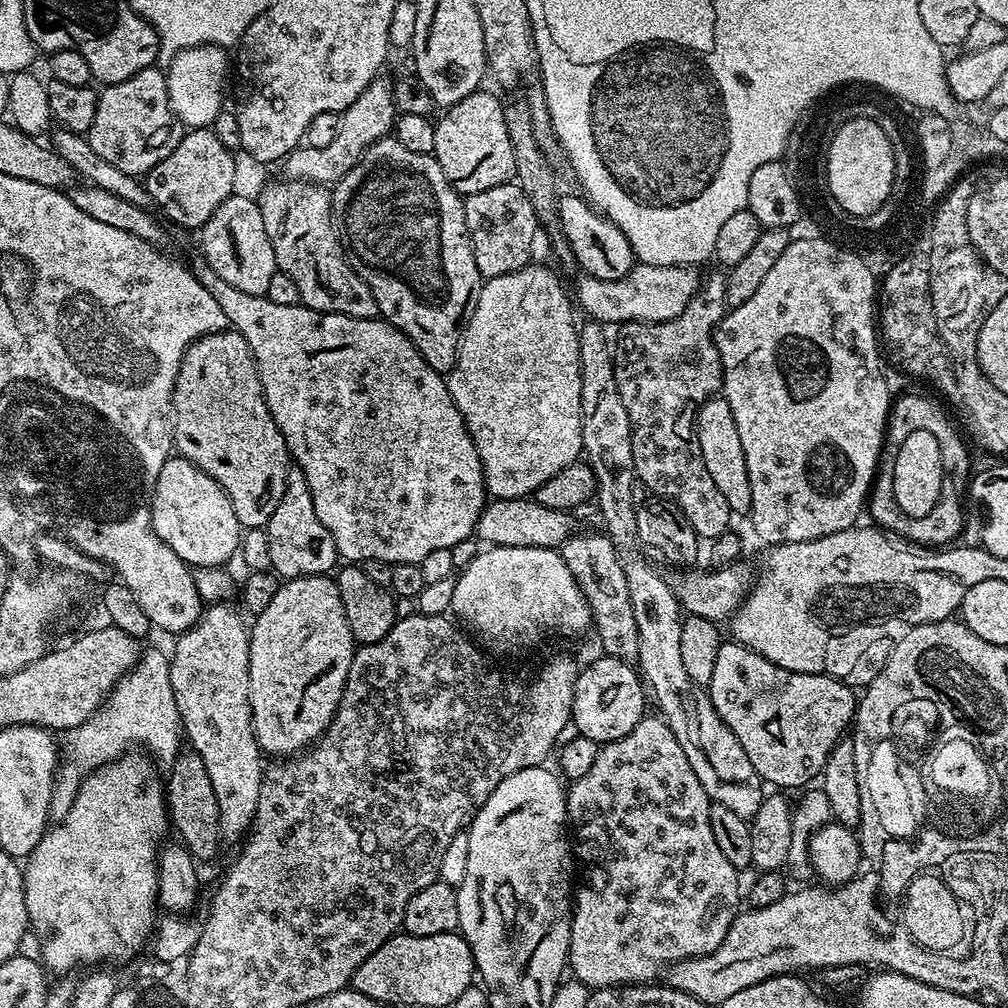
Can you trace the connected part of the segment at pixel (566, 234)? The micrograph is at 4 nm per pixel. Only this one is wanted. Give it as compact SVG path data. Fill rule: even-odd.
M561 195L556 202L558 218L561 220L561 237L568 243L572 256L584 267L587 275L599 280L617 280L634 267L632 247L618 225L601 214L583 195Z

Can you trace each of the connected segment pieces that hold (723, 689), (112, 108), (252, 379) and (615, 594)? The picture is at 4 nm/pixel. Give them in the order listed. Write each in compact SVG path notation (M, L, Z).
M735 642L721 643L718 650L718 659L714 662L714 678L710 678L710 682L706 686L706 693L709 699L712 700L714 710L721 716L722 722L733 731L734 737L738 738L738 742L742 744L743 750L746 750L746 755L750 758L750 763L754 766L754 770L765 785L774 787L776 790L784 790L780 788L800 788L803 784L808 784L812 779L819 777L823 773L826 762L830 758L830 754L834 750L834 746L845 739L847 730L853 723L856 715L856 705L858 703L857 693L852 693L847 688L843 679L834 676L825 676L823 674L810 674L809 672L788 672L782 666L778 666L774 662L770 662L766 658L762 658L762 654L758 654L754 650L750 650L746 646Z
M153 66L134 74L134 78L126 78L126 82L107 85L98 98L94 126L86 133L88 145L98 158L106 158L110 166L118 166L118 170L135 177L147 174L154 165L162 162L185 133L171 110L166 75L158 69Z
M234 330L212 332L189 344L172 386L170 416L174 421L175 451L222 486L234 506L241 529L264 528L284 493L290 457L286 442L266 406L260 375L242 334Z
M574 534L560 545L558 551L588 600L588 609L592 611L592 628L604 647L603 651L619 660L636 662L639 658L639 630L631 608L630 590L624 568L607 535Z

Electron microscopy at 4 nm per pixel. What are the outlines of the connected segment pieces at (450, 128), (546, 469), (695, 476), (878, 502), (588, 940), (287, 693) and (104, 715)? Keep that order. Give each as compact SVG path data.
M485 90L472 92L462 102L453 104L443 113L441 120L435 121L434 150L442 174L452 184L461 197L478 194L478 190L490 190L490 186L507 184L516 175L514 149L507 133L505 105L500 105L496 96Z
M532 262L532 263L529 263L529 265L528 265L528 267L527 267L527 268L519 268L519 269L518 269L518 270L514 270L514 271L513 271L513 272L511 272L511 273L510 273L510 274L502 274L502 275L501 275L501 276L490 276L490 277L487 277L487 279L485 279L485 280L484 280L484 281L483 281L483 283L481 283L481 285L480 285L480 293L479 293L479 294L478 294L478 302L477 302L477 303L476 303L476 305L475 305L475 306L474 306L474 310L473 310L473 311L472 311L472 317L470 317L470 319L468 319L468 324L467 324L467 326L465 326L465 327L464 327L464 332L463 332L463 334L461 334L461 336L460 336L460 349L459 349L459 350L458 350L458 354L457 354L457 355L456 355L456 365L454 365L454 367L453 367L453 368L452 368L452 371L451 371L451 372L449 372L449 373L447 373L447 376L446 376L446 379L447 379L447 381L448 381L448 389L449 389L449 390L450 390L450 398L454 398L454 406L458 406L458 410L459 410L459 411L460 411L460 413L462 413L462 415L464 415L464 421L465 421L465 422L466 422L466 430L467 430L467 431L468 431L468 433L469 433L469 434L470 434L470 438L471 438L471 439L472 439L472 441L473 441L473 442L474 442L474 446L475 446L475 447L476 447L476 449L477 449L477 450L478 450L478 458L479 458L479 459L480 459L480 461L481 461L481 462L482 462L482 466L483 466L483 467L484 467L484 484L485 484L485 485L486 485L486 486L487 486L487 487L488 487L488 494L489 494L489 497L492 497L492 498L495 498L495 499L498 499L498 500L522 500L522 499L525 499L525 498L528 498L528 497L531 497L531 496L532 496L532 495L533 495L533 494L535 494L535 492L536 492L536 491L537 491L537 490L538 490L538 486L542 486L542 482L546 482L546 478L554 478L554 474L558 474L558 470L562 470L562 469L563 469L563 468L565 468L565 467L566 467L566 466L570 466L570 465L571 465L571 464L574 464L574 463L577 463L577 461L579 461L579 460L580 460L580 459L581 459L581 456L582 456L582 453L583 453L583 450L584 450L584 447L583 447L583 446L582 446L582 418L581 418L581 417L580 417L580 395L581 395L581 394L582 394L582 378L581 378L581 377L580 377L580 355L579 355L579 354L578 354L578 338L579 338L579 337L580 337L580 334L579 334L579 331L578 331L578 319L577 319L577 320L576 320L576 316L575 316L575 314L574 314L574 313L572 313L572 304L573 304L573 301L572 301L572 300L571 300L571 299L570 299L570 296L569 296L569 300L570 300L570 301L568 301L568 296L567 296L567 294L566 294L566 293L564 293L564 288L563 288L563 286L562 286L562 285L560 285L560 280L559 280L559 278L558 278L558 277L556 277L556 276L555 276L555 274L554 274L554 273L552 273L552 272L551 272L551 270L550 270L550 269L548 269L548 268L543 268L543 266L542 266L542 265L540 265L540 264L536 264L536 263L537 263L537 262Z
M712 276L703 281L702 287L697 292L695 298L686 306L686 310L682 310L682 314L678 314L678 318L670 318L663 320L657 324L641 324L639 322L629 322L619 329L620 341L614 344L614 363L616 366L616 381L618 382L618 394L622 394L622 406L626 406L626 414L630 418L630 430L632 431L632 457L634 458L634 466L636 467L636 478L641 485L644 484L648 488L653 488L655 495L660 498L668 497L675 501L677 507L684 512L684 516L688 519L689 525L704 542L711 542L719 538L719 536L729 531L733 527L732 520L734 514L727 504L725 496L718 490L718 485L710 479L710 473L706 471L706 462L702 462L702 454L698 446L698 438L696 437L696 415L700 413L700 408L706 401L713 399L724 387L724 367L720 361L720 351L716 349L716 329L720 327L720 321L726 315L726 286L725 277Z
M888 446L881 447L876 475L872 481L866 501L867 515L872 515L877 520L873 521L881 529L887 530L889 533L895 534L897 537L903 538L905 541L911 542L916 546L948 546L953 542L959 541L956 539L959 538L960 531L964 528L965 481L963 484L962 481L956 480L952 476L945 477L944 485L934 510L930 510L930 514L926 514L922 518L910 518L900 509L898 502L894 498L894 482L892 481L893 455L894 452L891 447L889 449Z
M648 714L644 719L638 722L638 726L634 726L634 730L630 730L630 734L626 734L626 738L618 738L611 740L610 743L601 747L598 758L594 758L594 766L590 766L590 770L586 774L582 774L582 778L571 781L570 787L566 792L566 803L568 805L568 824L570 825L571 835L574 837L574 852L580 860L584 863L584 881L579 881L578 887L574 892L574 911L572 914L572 933L570 934L570 942L572 945L568 947L568 963L567 967L570 969L571 975L579 982L584 984L590 990L597 988L613 988L619 984L646 984L657 979L656 976L660 972L660 967L663 964L667 966L675 965L682 960L694 960L698 956L705 956L714 950L718 950L718 946L722 946L722 942L726 938L726 934L730 930L732 920L736 917L738 909L741 907L740 896L742 900L742 890L740 894L740 880L738 877L738 870L734 866L730 866L730 862L726 862L726 858L722 858L722 850L718 850L718 842L714 842L714 830L710 830L710 810L709 798L706 790L702 790L702 782L698 782L698 774L694 774L691 769L690 763L686 760L682 748L678 744L678 739L671 733L670 726L659 715Z
M331 575L294 576L281 583L270 606L250 624L248 637L248 673L250 674L250 710L256 745L272 758L288 758L315 745L328 731L336 707L344 693L346 674L350 670L354 641L338 586Z
M152 648L143 653L140 659L136 661L136 667L129 670L117 682L112 691L108 693L103 704L96 709L96 712L86 722L82 722L77 728L67 729L68 736L62 740L62 752L68 756L73 756L80 764L87 766L99 766L107 761L116 759L125 750L133 746L139 746L157 765L169 766L175 762L178 753L181 751L180 740L182 744L182 725L178 706L174 702L174 694L170 686L170 666L169 657L163 656L158 649Z

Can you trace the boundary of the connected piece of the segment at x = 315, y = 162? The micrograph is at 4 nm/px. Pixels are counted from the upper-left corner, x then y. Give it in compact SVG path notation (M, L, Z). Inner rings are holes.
M377 78L350 102L350 106L340 113L340 125L338 135L334 142L325 148L309 148L301 146L287 156L287 163L283 165L283 175L290 180L303 180L314 184L334 186L349 170L360 161L360 156L374 142L389 135L393 131L398 109L394 88L391 83L387 84L384 78ZM292 163L292 164L288 164ZM288 164L288 165L287 165Z

